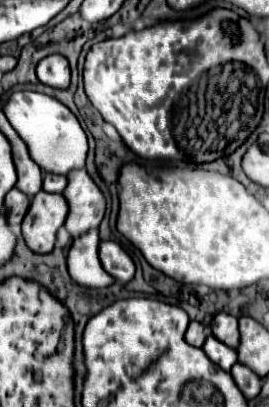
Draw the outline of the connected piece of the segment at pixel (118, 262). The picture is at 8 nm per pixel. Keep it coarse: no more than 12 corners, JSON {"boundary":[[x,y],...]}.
{"boundary":[[100,242],[104,270],[120,282],[134,278],[134,262],[116,242]]}

